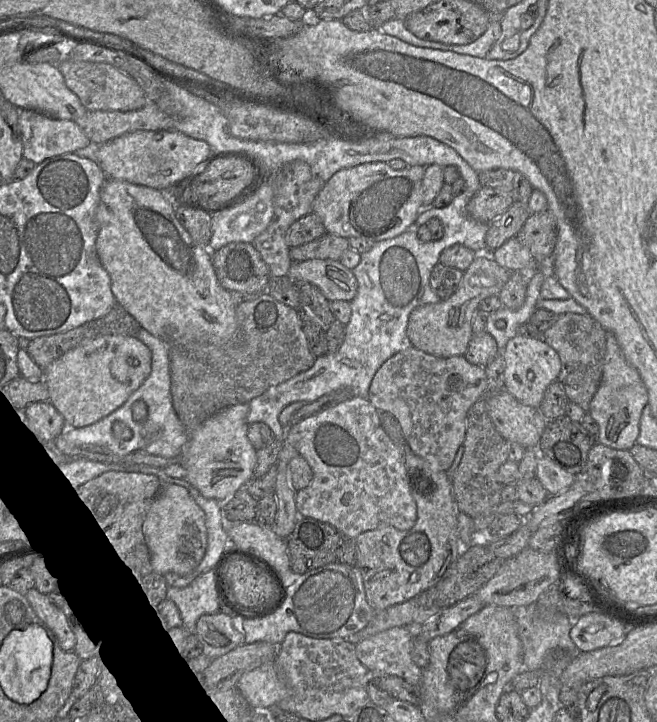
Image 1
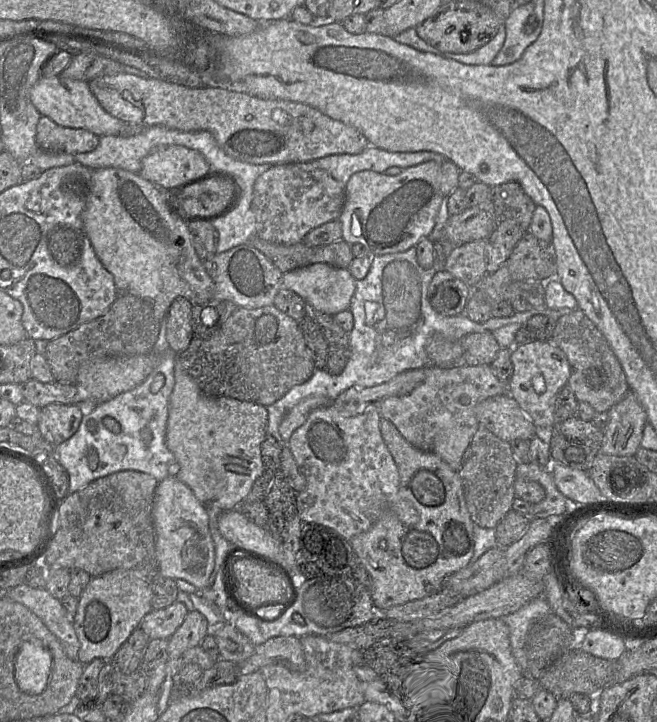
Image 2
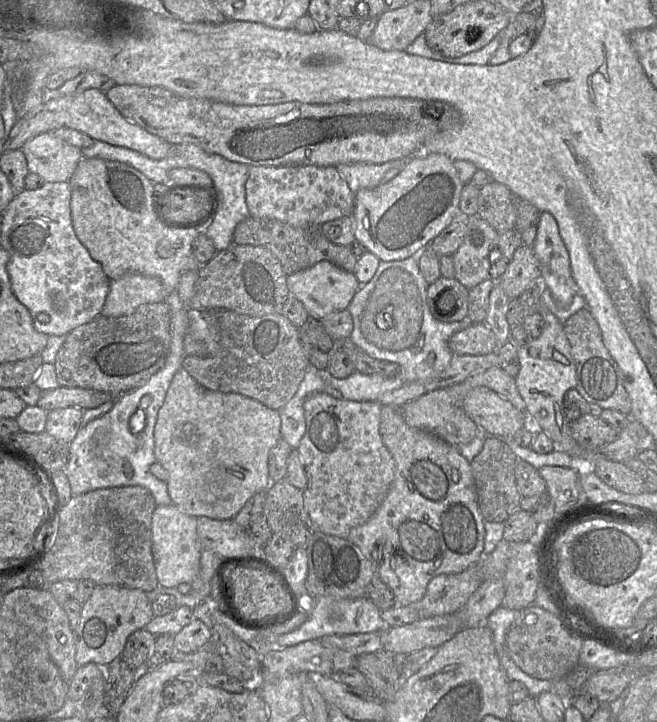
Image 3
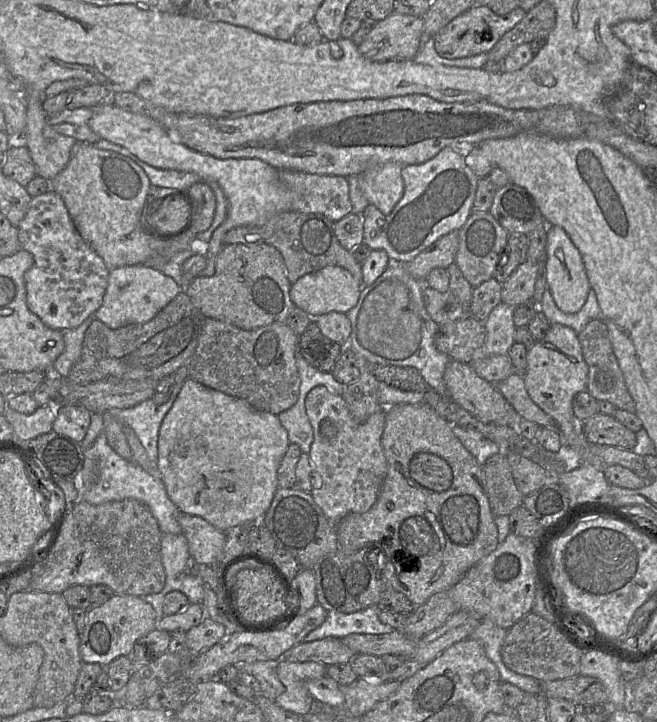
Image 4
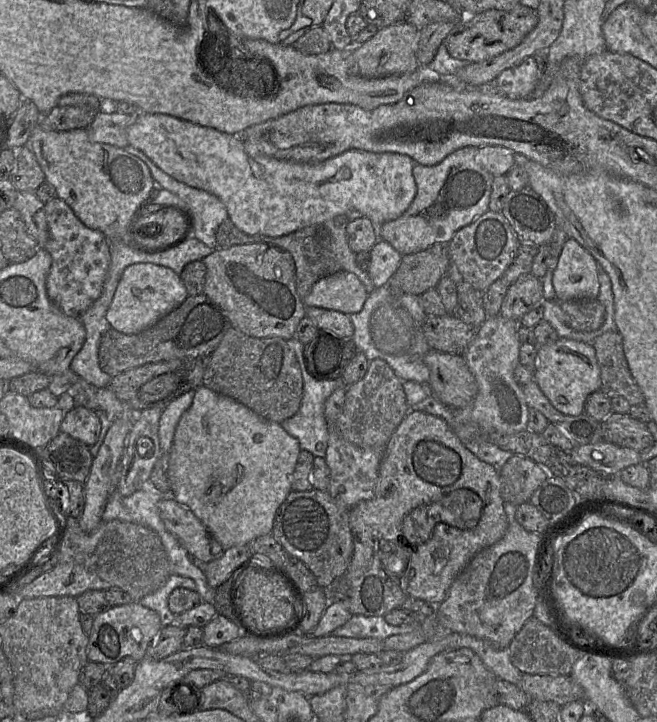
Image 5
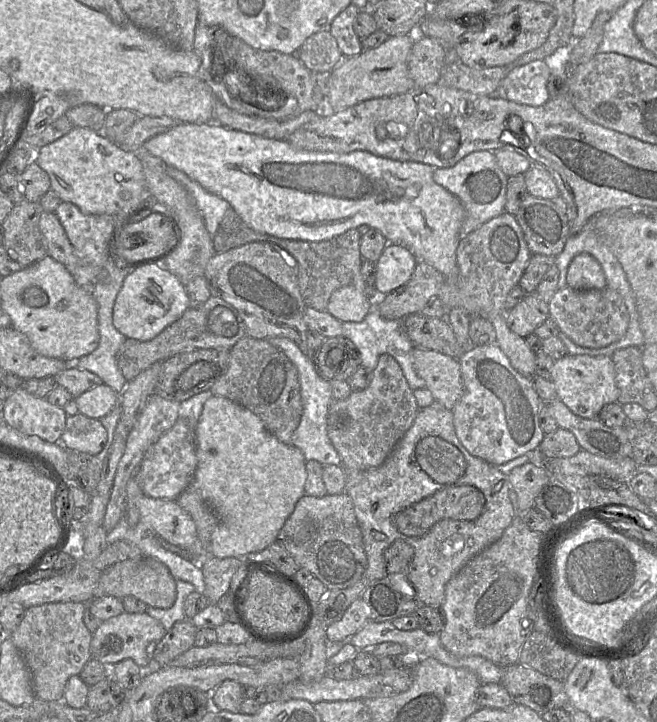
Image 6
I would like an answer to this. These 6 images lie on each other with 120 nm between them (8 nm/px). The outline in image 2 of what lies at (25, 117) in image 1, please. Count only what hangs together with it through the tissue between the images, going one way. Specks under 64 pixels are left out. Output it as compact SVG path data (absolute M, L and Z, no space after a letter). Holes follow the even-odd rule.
M41 116L36 128L38 149L75 155L93 151L99 142L95 134L78 128L67 128Z

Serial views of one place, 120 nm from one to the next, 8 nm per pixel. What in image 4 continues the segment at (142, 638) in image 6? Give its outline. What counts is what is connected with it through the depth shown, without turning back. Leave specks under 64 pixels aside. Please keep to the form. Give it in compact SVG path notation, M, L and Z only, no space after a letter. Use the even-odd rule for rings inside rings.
M115 593L103 604L86 610L85 628L80 633L79 654L83 663L107 667L120 656L130 656L136 641L156 629L158 618L142 597Z

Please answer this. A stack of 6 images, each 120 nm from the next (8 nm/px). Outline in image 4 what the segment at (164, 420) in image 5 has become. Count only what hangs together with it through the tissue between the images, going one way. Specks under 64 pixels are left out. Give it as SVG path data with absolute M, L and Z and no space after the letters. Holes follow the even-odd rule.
M183 383L173 384L169 393L169 399L167 402L163 404L158 405L154 402L153 399L148 399L131 408L122 409L120 411L106 411L106 412L115 412L115 415L122 424L127 425L133 429L139 441L143 445L149 460L154 464L156 464L158 460L157 445L158 445L158 436L161 423L166 414L168 413L168 411L171 409L175 399L177 398L181 390L182 384Z

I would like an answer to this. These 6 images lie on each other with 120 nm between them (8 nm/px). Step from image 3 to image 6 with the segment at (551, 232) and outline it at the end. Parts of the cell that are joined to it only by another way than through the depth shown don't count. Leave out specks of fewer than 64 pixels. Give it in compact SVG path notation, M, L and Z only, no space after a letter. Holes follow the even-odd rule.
M590 254L576 255L569 264L566 284L579 290L601 290L606 287L606 278L599 262Z

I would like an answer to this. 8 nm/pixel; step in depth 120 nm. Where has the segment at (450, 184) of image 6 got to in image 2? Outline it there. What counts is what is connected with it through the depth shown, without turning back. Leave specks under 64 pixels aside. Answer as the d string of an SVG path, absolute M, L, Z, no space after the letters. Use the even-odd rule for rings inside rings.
M427 161L405 168L397 175L387 175L371 170L354 173L347 181L345 202L338 217L342 228L342 240L352 245L361 243L374 255L404 252L429 237L436 224L442 202L447 199L440 189L441 162Z

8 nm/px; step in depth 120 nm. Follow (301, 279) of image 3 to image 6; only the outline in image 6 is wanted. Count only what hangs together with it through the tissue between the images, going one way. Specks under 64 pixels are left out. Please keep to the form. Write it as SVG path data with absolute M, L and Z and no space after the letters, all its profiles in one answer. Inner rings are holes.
M353 286L333 292L326 311L341 322L361 322L373 309L372 302Z

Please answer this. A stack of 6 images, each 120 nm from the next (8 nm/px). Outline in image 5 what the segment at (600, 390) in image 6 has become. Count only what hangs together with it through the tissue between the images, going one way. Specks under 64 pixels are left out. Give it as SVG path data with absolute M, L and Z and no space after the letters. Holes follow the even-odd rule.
M558 338L551 344L539 346L533 374L533 381L551 404L569 416L584 414L586 398L601 387L601 372L594 347L574 339Z

